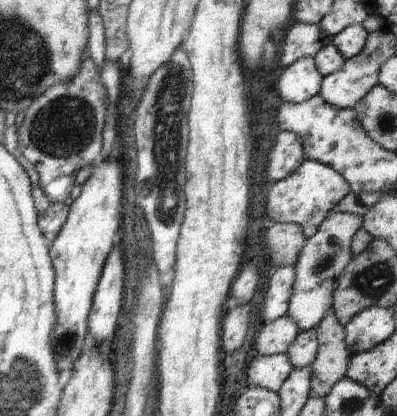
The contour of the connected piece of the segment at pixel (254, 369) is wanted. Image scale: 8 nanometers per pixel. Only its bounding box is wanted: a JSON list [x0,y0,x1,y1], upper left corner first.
[247,354,293,393]

